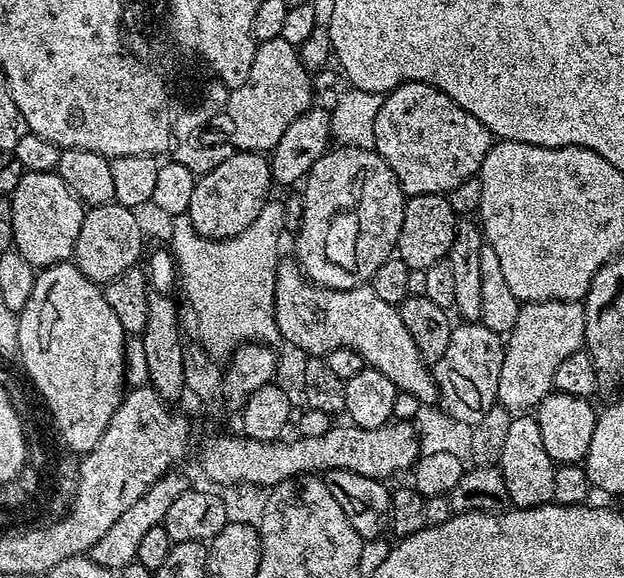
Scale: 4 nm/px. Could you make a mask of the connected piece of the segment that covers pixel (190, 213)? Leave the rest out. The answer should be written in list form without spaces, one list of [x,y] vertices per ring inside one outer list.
[[[237,150],[233,156],[226,158],[222,166],[214,166],[206,175],[197,179],[194,194],[190,197],[190,206],[186,213],[194,230],[207,240],[225,240],[231,236],[242,234],[262,214],[265,205],[269,203],[268,191],[274,188],[272,165],[269,157],[262,152],[242,152]]]

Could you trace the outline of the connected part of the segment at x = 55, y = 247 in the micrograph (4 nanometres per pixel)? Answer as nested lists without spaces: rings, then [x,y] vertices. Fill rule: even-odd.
[[[25,172],[22,182],[11,194],[12,221],[14,222],[14,250],[39,270],[51,264],[63,264],[73,259],[78,230],[86,211],[85,205],[62,182],[57,172]]]

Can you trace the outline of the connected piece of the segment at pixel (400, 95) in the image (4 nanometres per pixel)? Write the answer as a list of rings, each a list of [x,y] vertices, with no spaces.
[[[406,82],[381,99],[378,118],[374,118],[374,142],[374,151],[394,170],[405,197],[435,196],[473,179],[494,137],[474,114],[462,110],[442,90],[423,82]]]

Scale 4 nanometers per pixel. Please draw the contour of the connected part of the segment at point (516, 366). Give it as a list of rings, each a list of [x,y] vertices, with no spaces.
[[[546,300],[521,307],[518,322],[507,333],[502,374],[498,374],[496,403],[513,414],[524,414],[553,391],[554,370],[570,354],[584,348],[584,306],[580,302]]]

